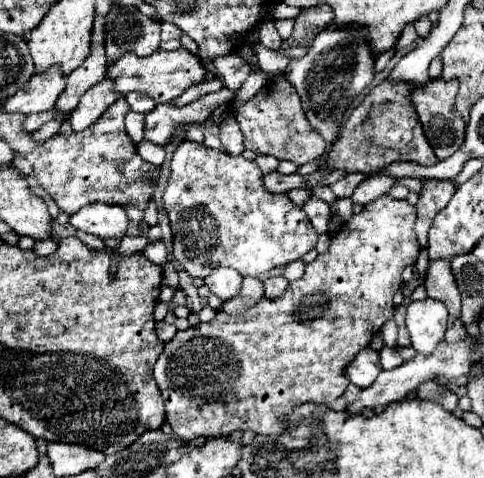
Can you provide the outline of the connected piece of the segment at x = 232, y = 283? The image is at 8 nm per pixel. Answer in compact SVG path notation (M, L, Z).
M214 268L212 274L208 278L204 278L204 284L218 298L230 300L230 298L234 298L234 296L240 294L242 276L234 268Z

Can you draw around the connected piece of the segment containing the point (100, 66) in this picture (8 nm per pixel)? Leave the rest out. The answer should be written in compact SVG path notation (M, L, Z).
M106 4L106 8L96 10L94 16L94 28L92 28L92 52L90 58L86 58L86 62L74 70L74 74L70 74L66 78L66 88L64 92L58 96L56 100L56 118L64 118L66 114L72 114L74 108L78 106L80 98L84 96L84 92L98 84L100 80L104 80L104 72L106 72L106 54L104 54L104 20L106 14L110 10L112 4Z

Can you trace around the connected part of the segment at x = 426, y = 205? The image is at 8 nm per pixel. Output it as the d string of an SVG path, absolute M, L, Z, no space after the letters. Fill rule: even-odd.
M424 180L424 188L420 190L420 200L416 204L416 234L420 248L428 246L428 230L432 224L432 218L442 206L448 204L452 194L456 192L456 184L452 180Z

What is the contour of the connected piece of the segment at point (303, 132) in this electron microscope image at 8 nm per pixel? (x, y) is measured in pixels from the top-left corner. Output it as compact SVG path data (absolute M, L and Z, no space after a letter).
M276 76L268 80L252 100L248 100L236 114L242 134L244 134L244 146L246 150L252 150L256 154L274 156L278 160L292 160L296 164L306 164L314 158L320 158L326 150L326 144L314 130L310 130L310 124L304 116L302 104L298 94L294 94L294 88L290 82L286 82L284 76Z

